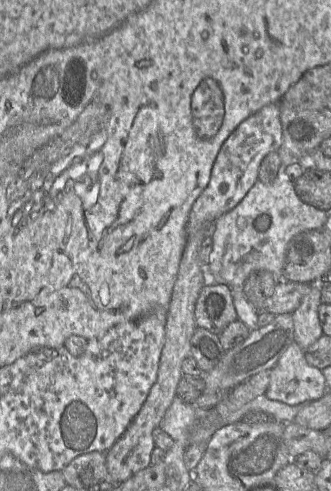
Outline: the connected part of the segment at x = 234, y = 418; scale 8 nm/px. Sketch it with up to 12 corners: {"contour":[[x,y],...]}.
{"contour":[[265,393],[221,421],[221,426],[241,421],[249,412],[261,411],[274,420],[292,422],[309,403],[288,405]]}

